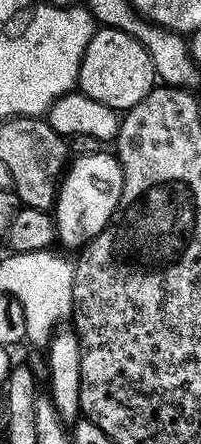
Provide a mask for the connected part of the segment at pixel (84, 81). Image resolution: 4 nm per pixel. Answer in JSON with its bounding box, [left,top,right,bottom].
[78,28,156,111]

